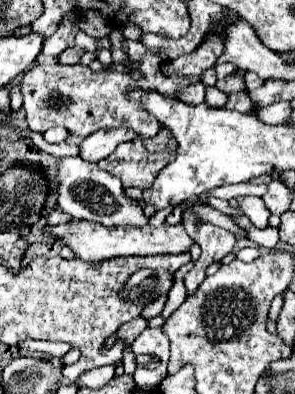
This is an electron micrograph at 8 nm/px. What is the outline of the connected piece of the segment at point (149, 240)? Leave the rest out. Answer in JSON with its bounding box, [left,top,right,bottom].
[44,220,196,262]

